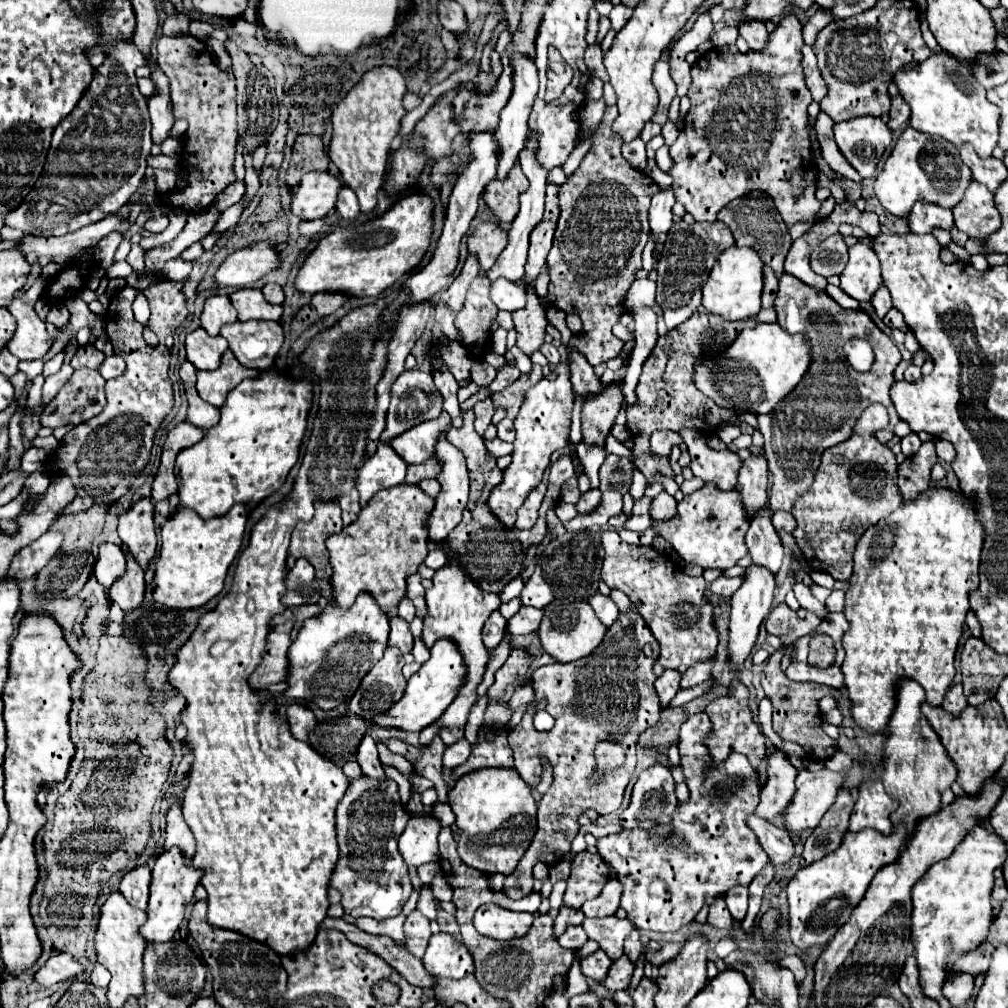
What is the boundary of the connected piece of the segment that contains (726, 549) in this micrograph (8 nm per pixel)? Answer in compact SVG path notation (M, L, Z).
M706 483L704 489L694 491L678 503L678 517L672 521L658 521L658 533L680 553L688 563L698 563L704 569L728 569L748 553L744 535L750 523L744 515L738 491L718 491Z

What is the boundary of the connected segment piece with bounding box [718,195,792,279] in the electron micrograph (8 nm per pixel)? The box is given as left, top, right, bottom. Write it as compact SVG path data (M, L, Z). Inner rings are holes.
M762 195L762 197L752 197L752 199L738 199L738 201L734 201L734 205L728 205L718 213L718 221L724 223L732 231L738 247L752 247L756 253L760 253L764 263L768 267L772 267L772 271L780 279L784 259L792 245L792 237L770 197ZM746 233L748 233L748 237L746 237Z

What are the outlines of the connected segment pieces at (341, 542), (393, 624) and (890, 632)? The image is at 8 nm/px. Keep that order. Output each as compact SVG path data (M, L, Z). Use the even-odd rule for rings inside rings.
M396 485L386 493L376 493L360 511L358 519L340 533L328 537L326 547L332 563L334 605L348 609L360 591L370 593L382 613L392 617L398 603L406 595L406 577L418 571L418 565L428 555L428 515L434 499L418 485Z
M398 615L390 619L390 645L398 647L402 653L410 653L414 647L414 637L410 633L408 621L404 621Z
M930 487L928 491L924 491L918 499L902 503L896 513L890 513L888 517L884 517L882 521L878 521L876 525L872 525L872 529L868 529L858 545L856 545L856 553L854 553L854 573L850 577L850 587L846 591L846 603L844 603L844 615L848 617L850 629L848 633L844 633L842 637L842 645L846 651L846 659L842 663L842 673L844 673L844 685L848 689L848 697L850 697L850 715L854 719L854 723L858 727L862 727L868 733L888 733L888 721L894 713L896 707L896 691L898 691L898 683L900 679L914 679L916 683L922 685L922 689L926 691L926 701L930 705L942 705L944 693L948 691L948 687L954 681L956 669L954 669L954 653L962 635L962 627L964 627L964 617L970 611L970 603L968 603L968 593L972 589L976 589L978 585L978 563L980 563L980 551L982 551L982 543L984 543L984 529L976 517L976 511L972 507L972 501L966 499L964 495L958 495L950 489L938 489L938 487Z

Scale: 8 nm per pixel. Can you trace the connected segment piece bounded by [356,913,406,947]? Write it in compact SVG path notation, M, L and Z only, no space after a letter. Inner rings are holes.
M400 913L396 917L390 917L390 919L384 919L384 921L376 921L376 919L368 919L368 917L360 917L356 921L356 927L370 933L370 935L386 935L390 939L396 941L396 945L400 947L406 947L406 937L404 937L404 925L406 917Z

